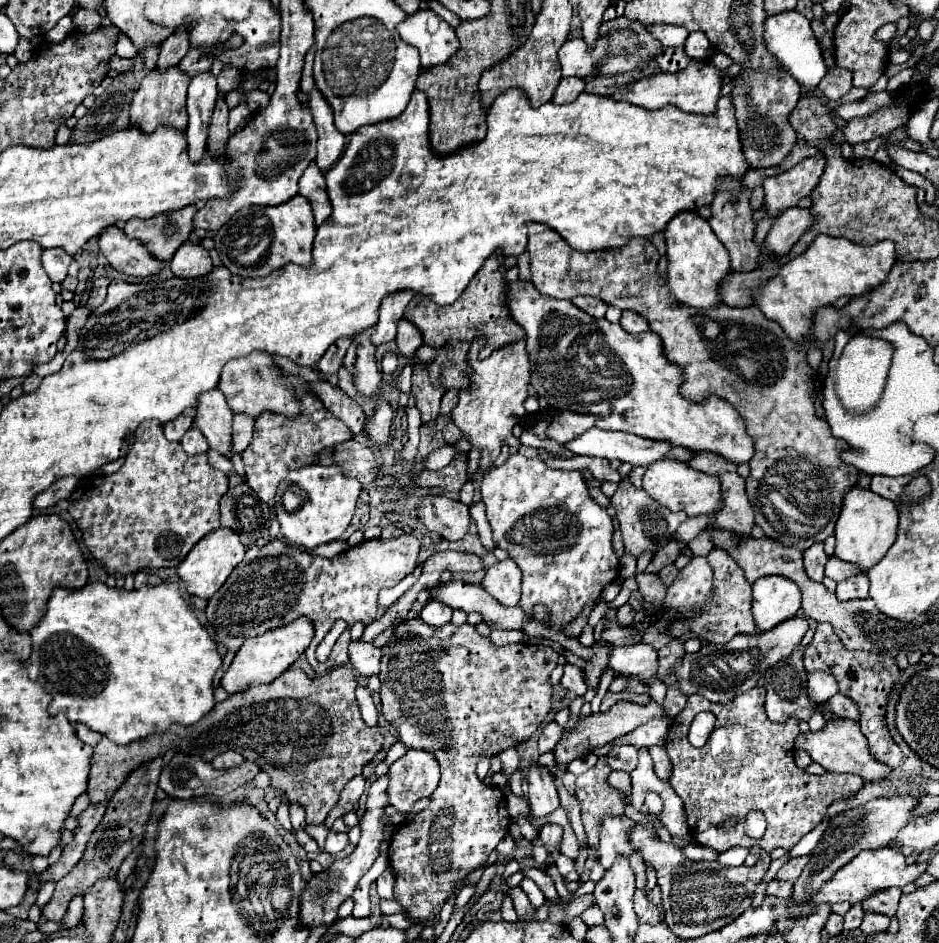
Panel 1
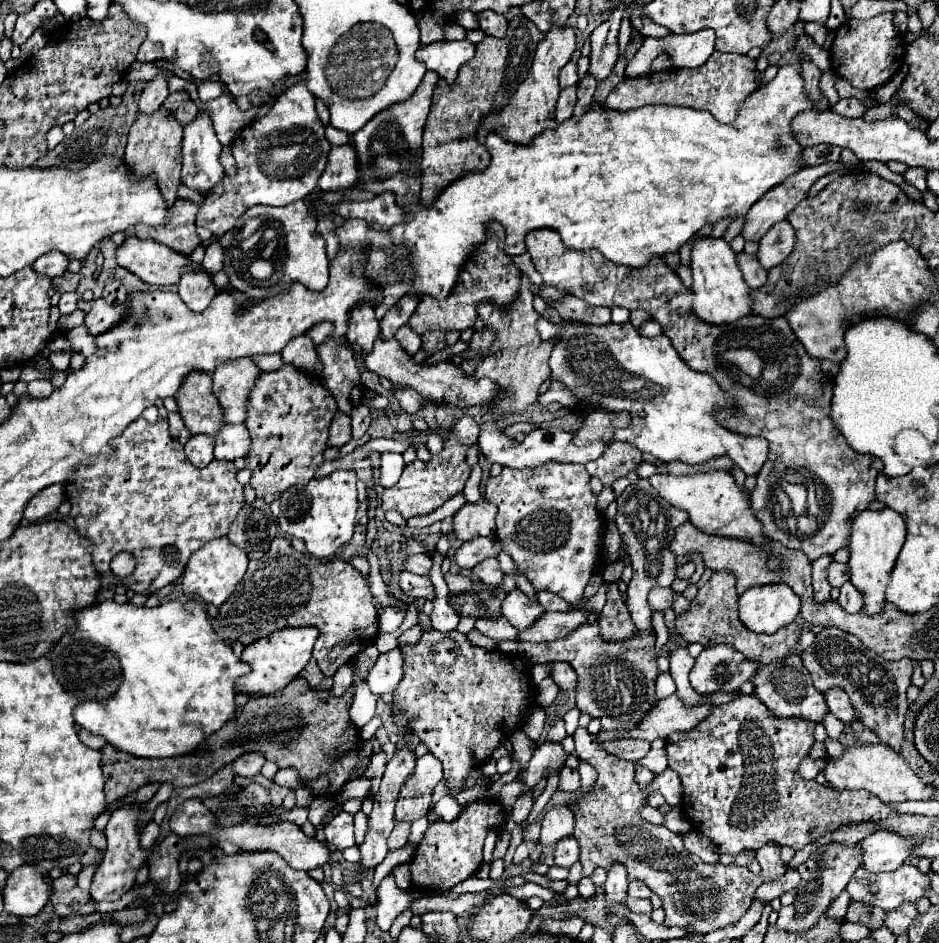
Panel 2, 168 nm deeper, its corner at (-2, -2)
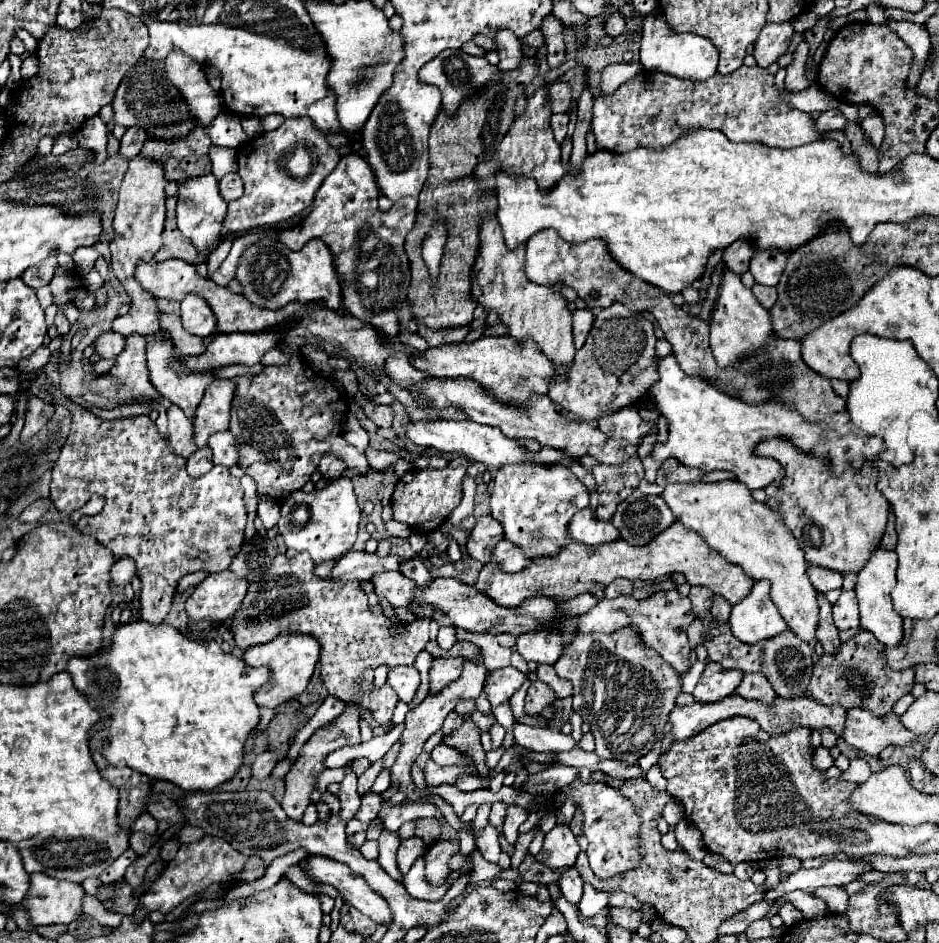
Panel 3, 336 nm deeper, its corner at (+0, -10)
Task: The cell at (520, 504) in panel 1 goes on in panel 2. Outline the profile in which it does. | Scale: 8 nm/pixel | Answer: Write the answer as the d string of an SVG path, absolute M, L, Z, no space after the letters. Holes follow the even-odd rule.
M549 462L537 468L503 468L499 476L491 476L485 484L485 500L497 504L497 536L503 552L507 552L521 572L531 580L535 590L549 590L559 594L567 604L577 604L583 590L595 572L599 550L603 548L605 522L595 508L595 494L589 486L589 474L583 464Z

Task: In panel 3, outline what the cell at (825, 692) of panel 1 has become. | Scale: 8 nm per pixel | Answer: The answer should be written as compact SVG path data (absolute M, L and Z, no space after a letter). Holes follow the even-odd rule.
M863 708L847 710L847 720L843 728L843 740L871 756L879 756L885 746L891 744L909 744L917 738L917 734L903 728L897 714L889 714L887 718L875 716Z

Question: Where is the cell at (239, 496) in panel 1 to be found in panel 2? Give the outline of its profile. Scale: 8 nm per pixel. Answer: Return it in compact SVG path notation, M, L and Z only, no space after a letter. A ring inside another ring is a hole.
M257 498L253 504L245 504L241 516L233 522L229 542L245 552L265 552L277 536L277 524L273 520L267 502Z

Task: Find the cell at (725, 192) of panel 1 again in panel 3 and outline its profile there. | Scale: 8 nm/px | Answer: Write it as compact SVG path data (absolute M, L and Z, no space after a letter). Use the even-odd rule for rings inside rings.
M755 284L751 290L753 290L755 298L759 300L759 304L761 304L763 308L771 308L773 302L777 300L777 290L775 290L773 286L761 286L761 284Z

